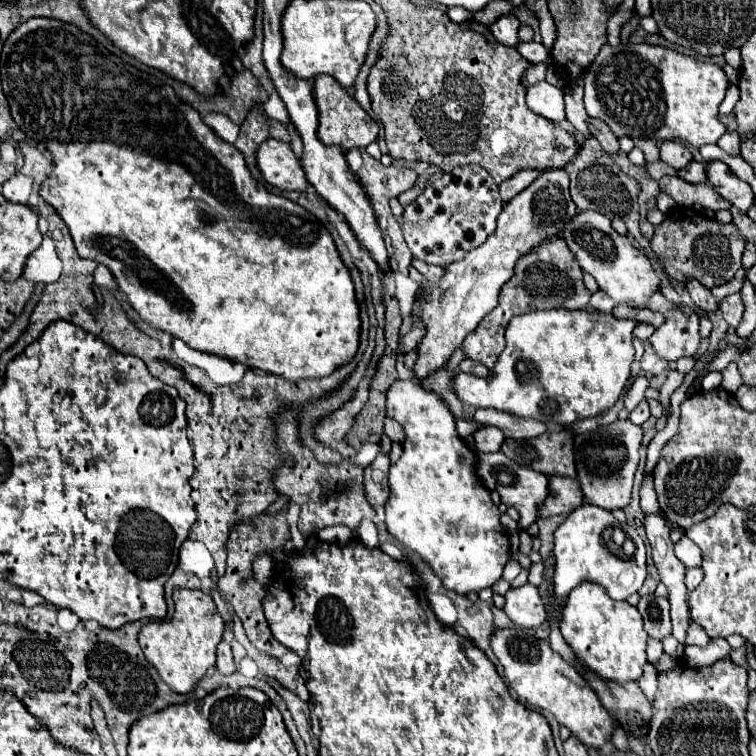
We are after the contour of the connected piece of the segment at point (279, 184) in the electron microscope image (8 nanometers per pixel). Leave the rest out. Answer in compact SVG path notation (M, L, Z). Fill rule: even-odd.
M264 140L256 150L256 164L262 178L274 188L302 192L308 186L304 170L300 168L290 144L282 140Z

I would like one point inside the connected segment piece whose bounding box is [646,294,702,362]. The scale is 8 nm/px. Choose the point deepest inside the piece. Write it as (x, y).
(678, 338)

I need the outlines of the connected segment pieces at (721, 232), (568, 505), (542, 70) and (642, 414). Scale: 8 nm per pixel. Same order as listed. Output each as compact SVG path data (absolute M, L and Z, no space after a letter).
M676 206L676 210L666 214L666 220L660 226L656 226L650 244L670 278L680 282L684 282L686 278L696 278L708 288L732 280L734 272L742 266L740 258L746 246L736 226L720 224L708 216L702 216L682 206Z
M550 476L548 490L550 490L550 496L546 498L544 506L540 506L540 516L570 514L584 502L580 484L574 478Z
M547 63L533 64L523 75L522 83L526 88L529 88L536 83L545 80L546 71L548 68Z
M644 400L644 402L640 402L640 404L630 412L630 420L632 420L636 426L642 426L648 418L650 418L650 410L648 410L646 400Z

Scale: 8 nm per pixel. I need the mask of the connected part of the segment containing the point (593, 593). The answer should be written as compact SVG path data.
M584 582L570 596L562 610L560 632L566 644L574 650L588 670L592 670L604 682L638 682L642 678L642 666L646 664L646 634L642 628L642 616L636 606L628 602L612 602L600 586Z

